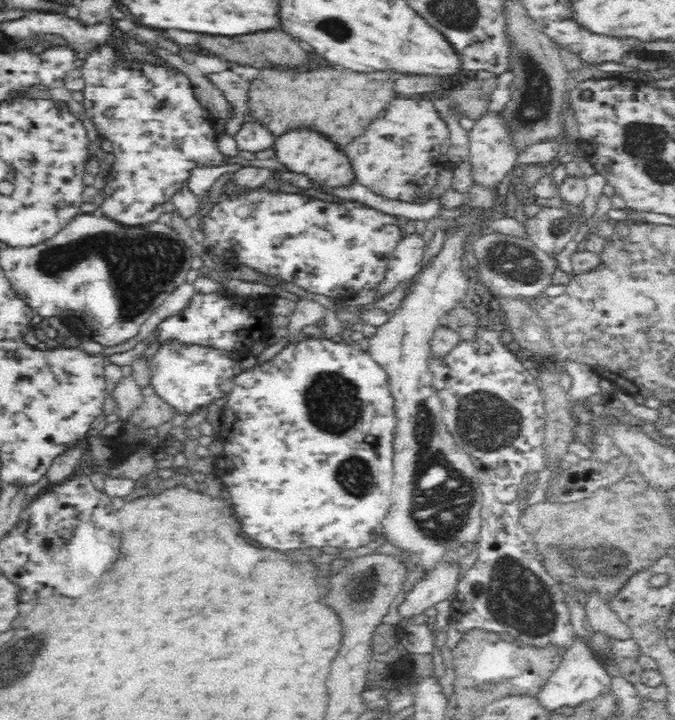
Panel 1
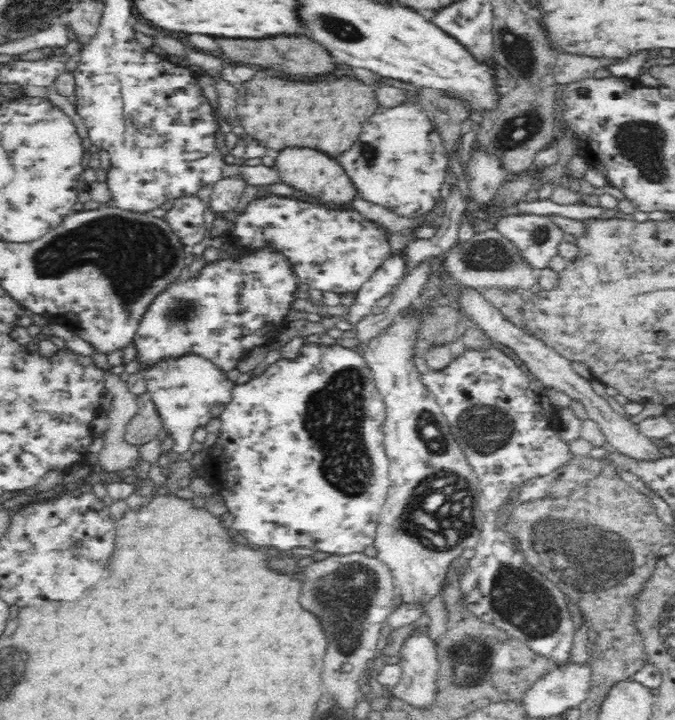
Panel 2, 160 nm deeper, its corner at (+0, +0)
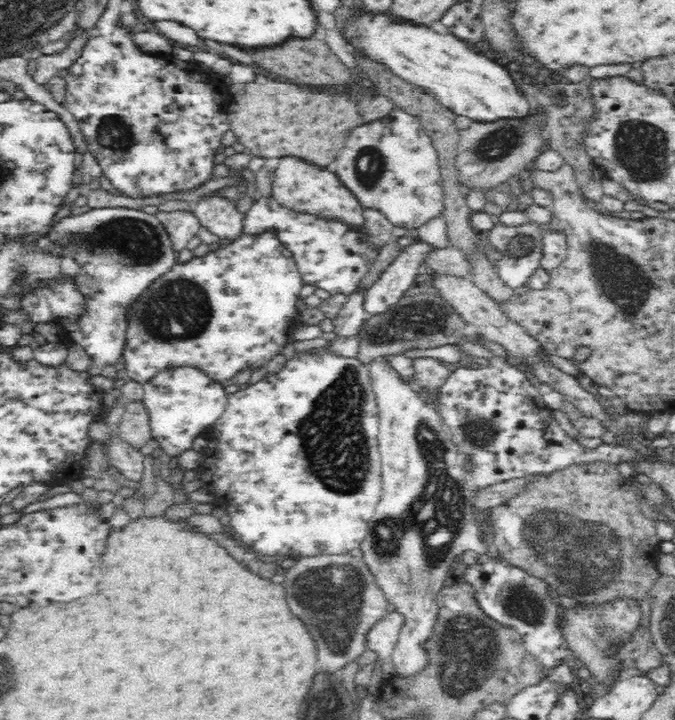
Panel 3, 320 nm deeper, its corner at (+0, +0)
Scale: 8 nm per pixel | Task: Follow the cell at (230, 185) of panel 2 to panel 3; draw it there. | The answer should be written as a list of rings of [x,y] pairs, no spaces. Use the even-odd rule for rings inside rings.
[[[210,195],[193,204],[193,212],[201,225],[220,239],[240,240],[243,234],[243,216],[238,212],[237,204],[229,198]]]

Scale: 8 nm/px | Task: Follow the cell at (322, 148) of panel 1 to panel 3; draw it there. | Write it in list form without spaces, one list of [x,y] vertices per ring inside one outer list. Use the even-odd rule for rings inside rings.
[[[296,156],[280,158],[280,162],[274,168],[272,187],[272,197],[276,198],[285,208],[319,215],[328,220],[341,220],[341,222],[353,224],[353,226],[364,225],[364,216],[362,215],[364,207],[342,183],[340,177],[334,172],[328,172],[328,170],[316,166],[316,164],[304,162],[302,158],[296,158]]]

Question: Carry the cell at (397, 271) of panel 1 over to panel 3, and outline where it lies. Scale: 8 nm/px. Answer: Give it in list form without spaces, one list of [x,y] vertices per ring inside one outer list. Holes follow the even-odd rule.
[[[356,289],[353,293],[347,295],[346,302],[343,304],[340,312],[332,319],[334,333],[341,337],[350,337],[358,334],[364,326],[366,320],[371,318],[371,314],[364,308],[367,290]]]

